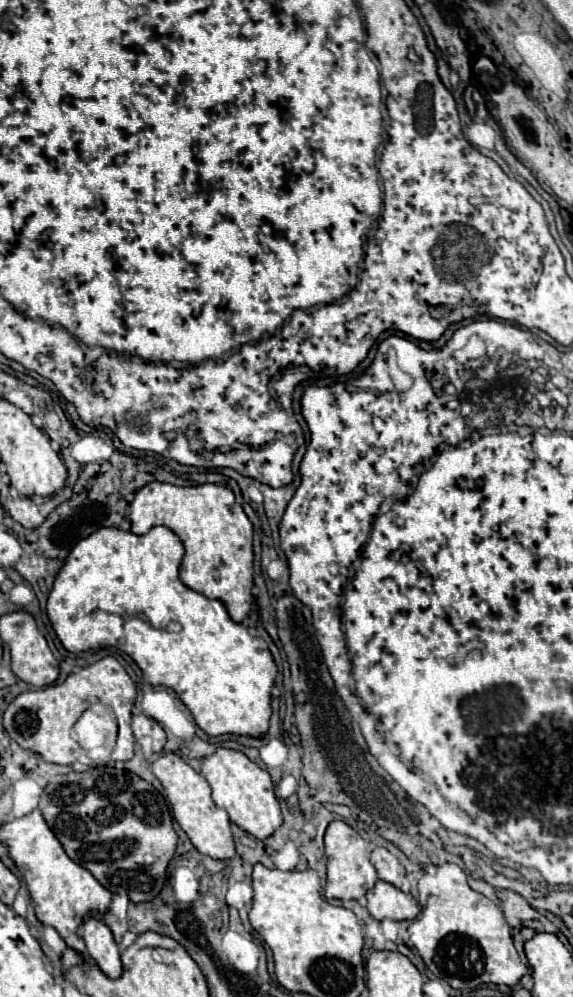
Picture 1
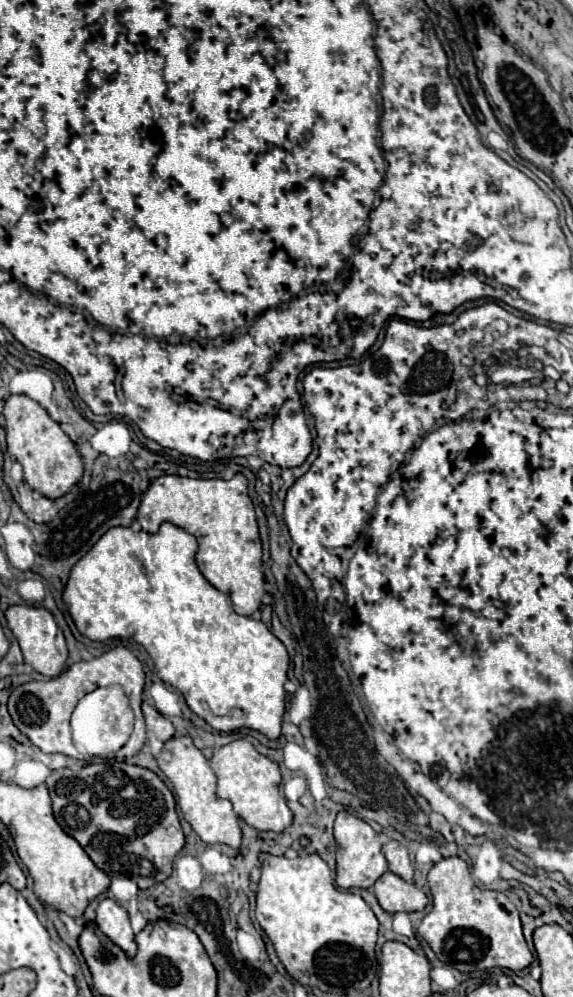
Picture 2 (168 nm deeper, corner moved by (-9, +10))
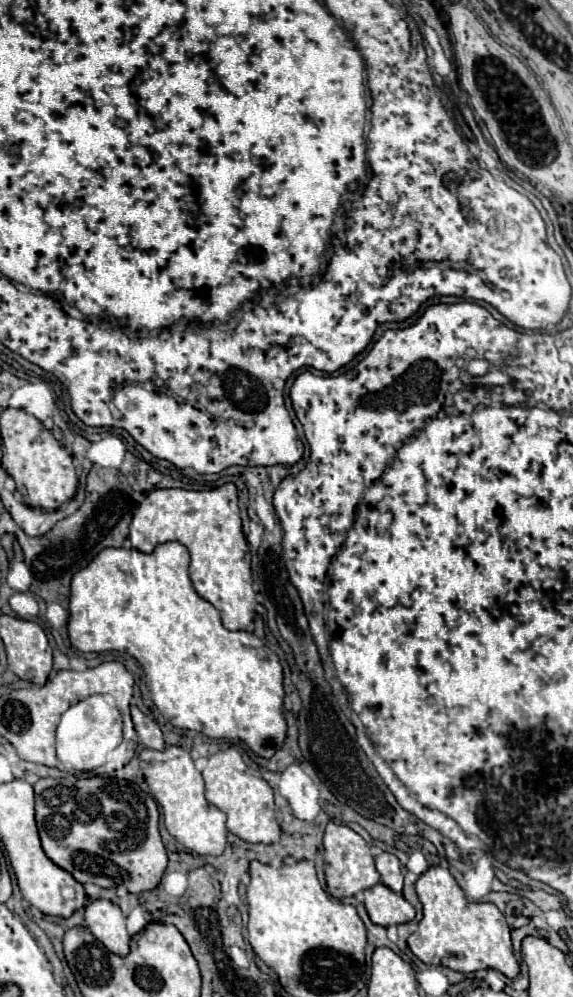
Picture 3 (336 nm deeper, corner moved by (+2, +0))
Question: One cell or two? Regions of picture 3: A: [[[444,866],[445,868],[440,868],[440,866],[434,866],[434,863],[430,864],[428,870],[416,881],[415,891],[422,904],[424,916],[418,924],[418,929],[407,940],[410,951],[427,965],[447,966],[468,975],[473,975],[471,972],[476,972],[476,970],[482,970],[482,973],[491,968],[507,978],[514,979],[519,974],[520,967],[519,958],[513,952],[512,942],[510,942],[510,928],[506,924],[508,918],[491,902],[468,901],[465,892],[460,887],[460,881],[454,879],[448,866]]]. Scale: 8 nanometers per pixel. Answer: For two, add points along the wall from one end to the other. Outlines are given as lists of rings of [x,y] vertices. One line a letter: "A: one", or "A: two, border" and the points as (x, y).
A: one

